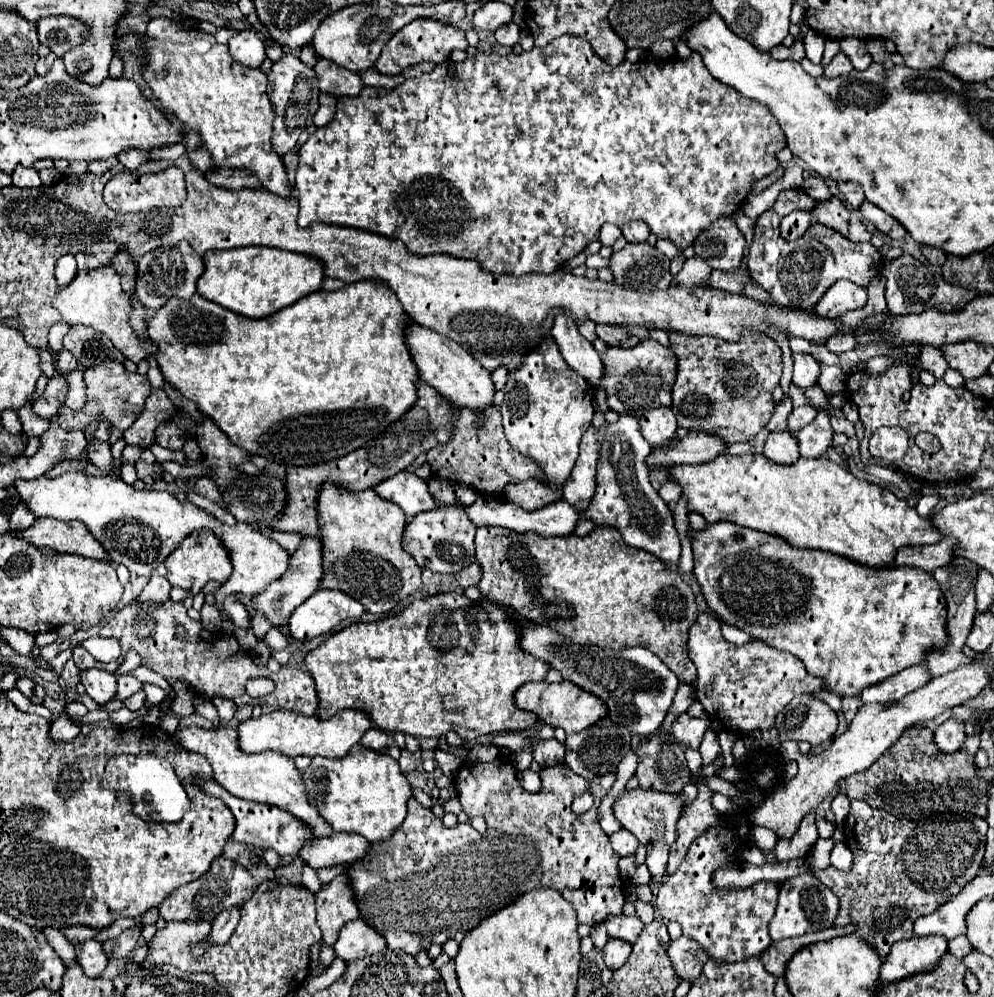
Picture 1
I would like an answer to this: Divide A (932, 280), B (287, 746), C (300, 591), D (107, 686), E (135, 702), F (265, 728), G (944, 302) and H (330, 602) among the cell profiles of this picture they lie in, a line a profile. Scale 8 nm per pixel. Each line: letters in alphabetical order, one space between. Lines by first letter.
A G
B F
C
D
E
H

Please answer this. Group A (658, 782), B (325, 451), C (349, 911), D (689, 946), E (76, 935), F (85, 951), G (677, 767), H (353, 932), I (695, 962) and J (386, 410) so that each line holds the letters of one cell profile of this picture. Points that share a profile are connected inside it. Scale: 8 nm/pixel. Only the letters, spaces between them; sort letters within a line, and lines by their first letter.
A G
B J
C
D I
E
F
H

